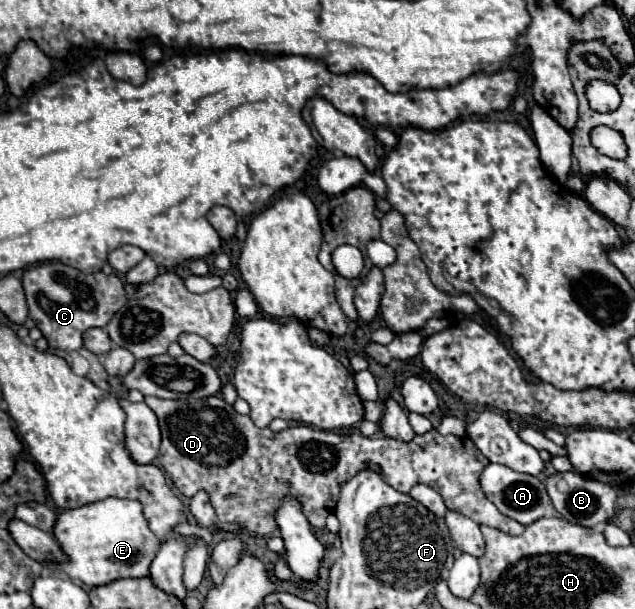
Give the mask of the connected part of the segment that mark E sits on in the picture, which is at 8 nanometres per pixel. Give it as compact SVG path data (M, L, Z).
M107 498L81 508L63 510L55 524L55 538L69 556L69 562L53 564L53 568L89 586L109 584L119 578L147 576L149 564L161 548L161 540L149 530L143 504L121 498Z

